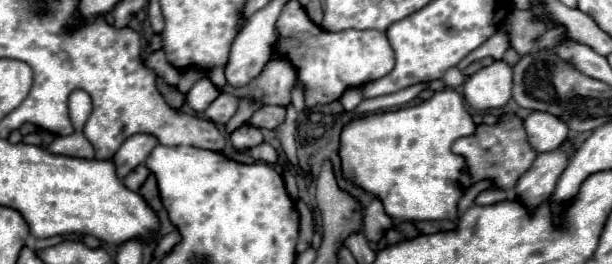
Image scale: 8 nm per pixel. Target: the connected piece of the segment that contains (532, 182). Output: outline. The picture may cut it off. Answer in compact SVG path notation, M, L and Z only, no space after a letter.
M565 140L559 148L551 152L543 152L537 156L533 166L519 178L515 186L515 196L525 202L529 208L539 206L551 196L563 168L567 168L569 158L573 154L573 144Z

